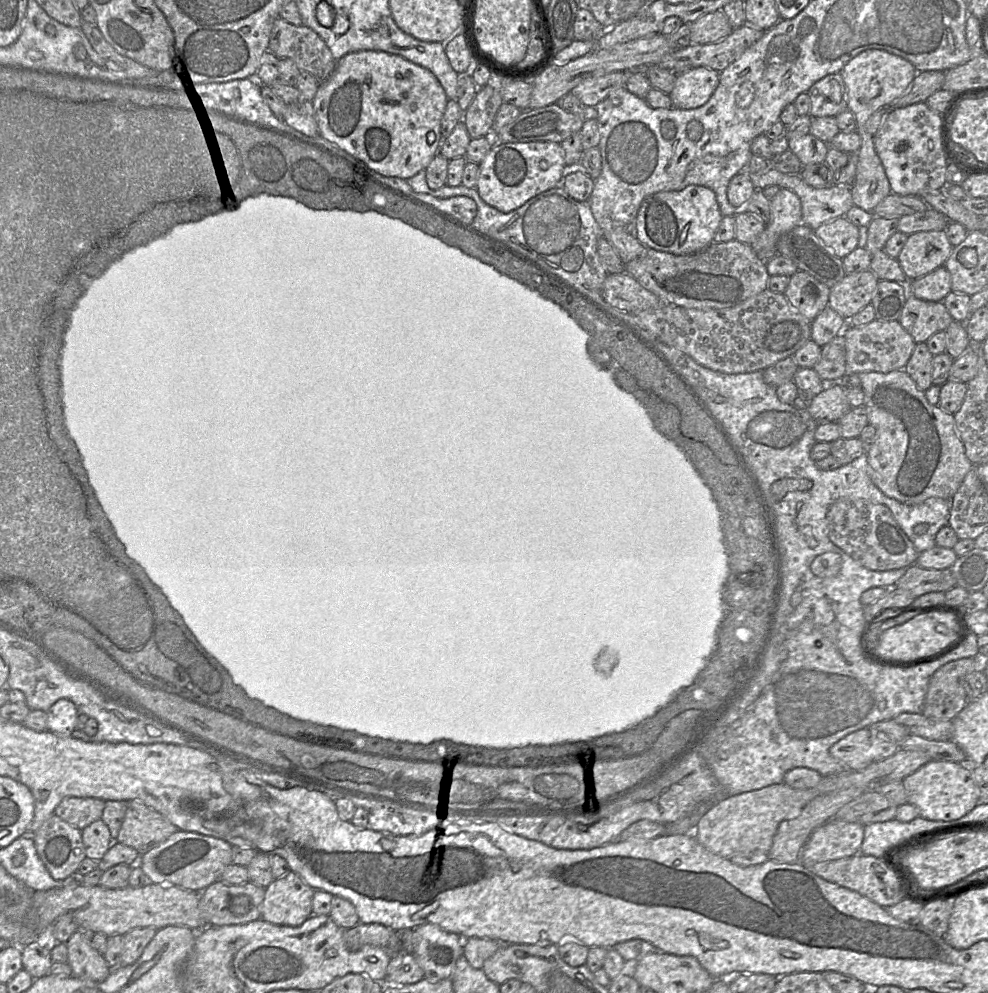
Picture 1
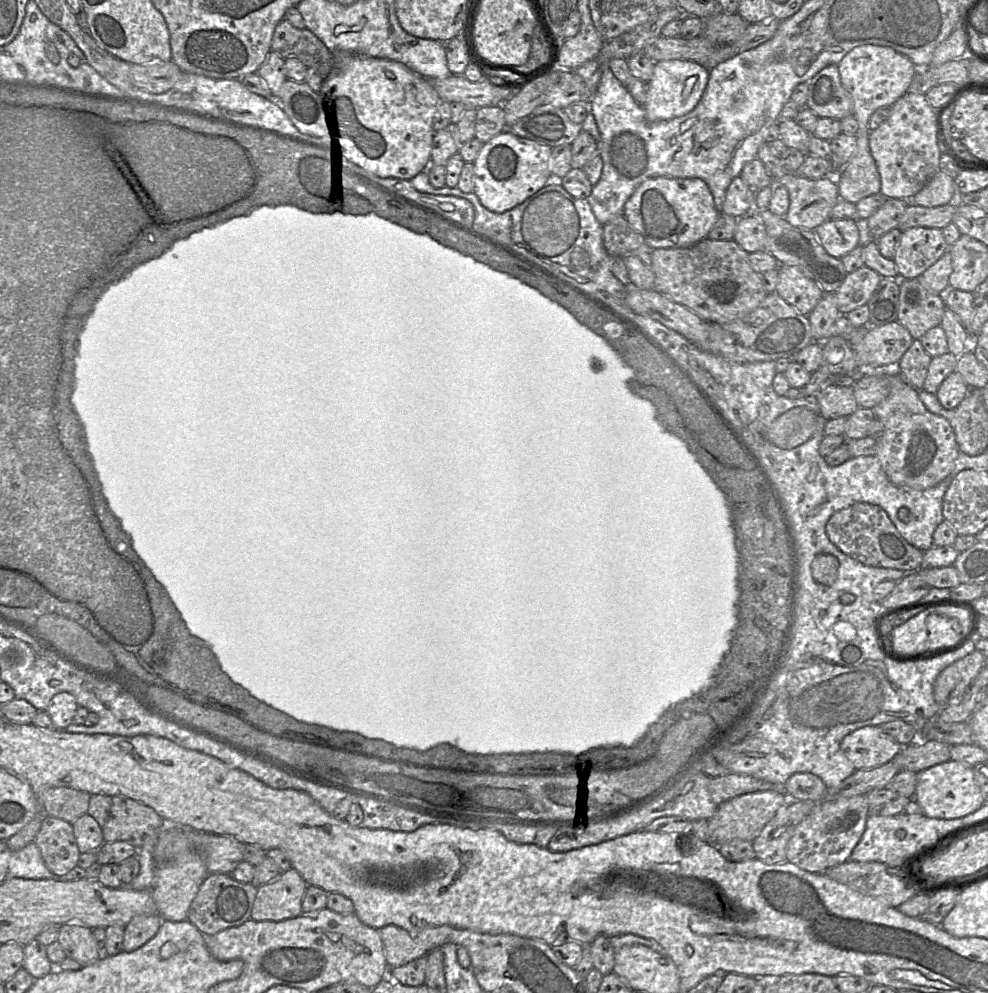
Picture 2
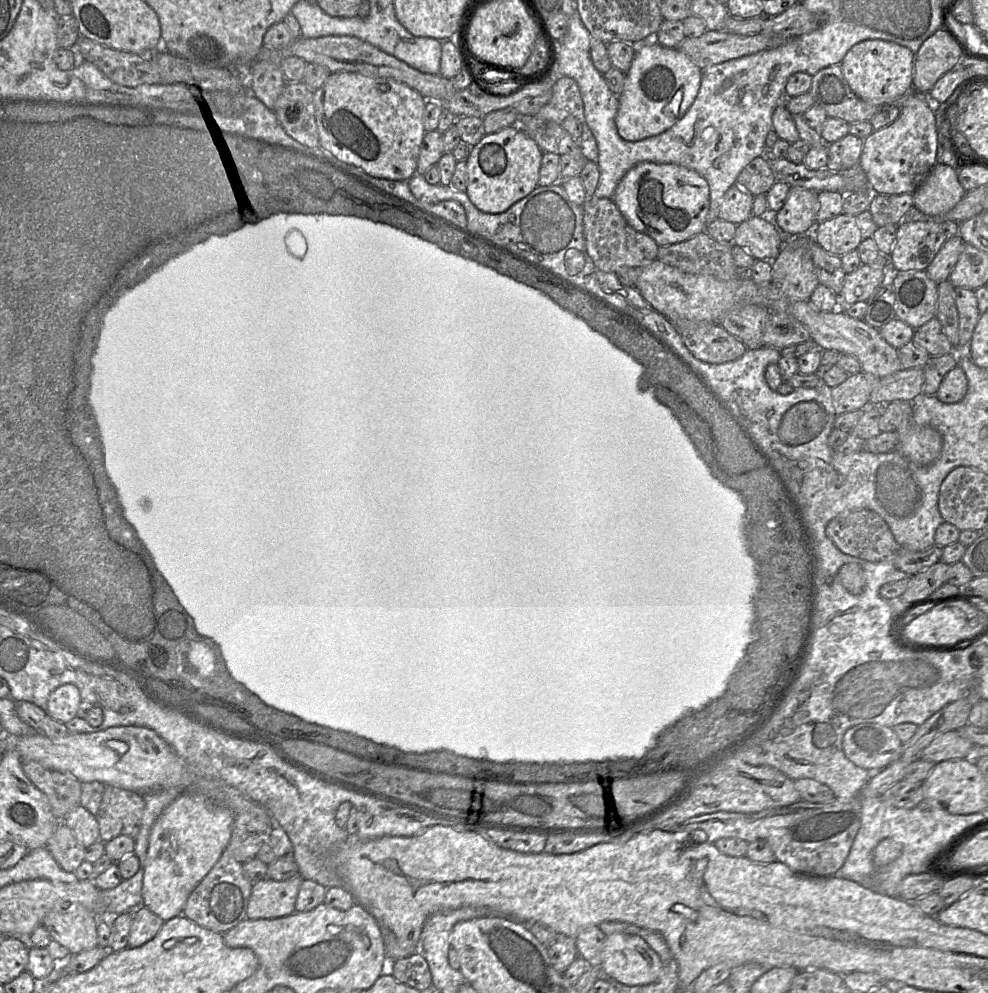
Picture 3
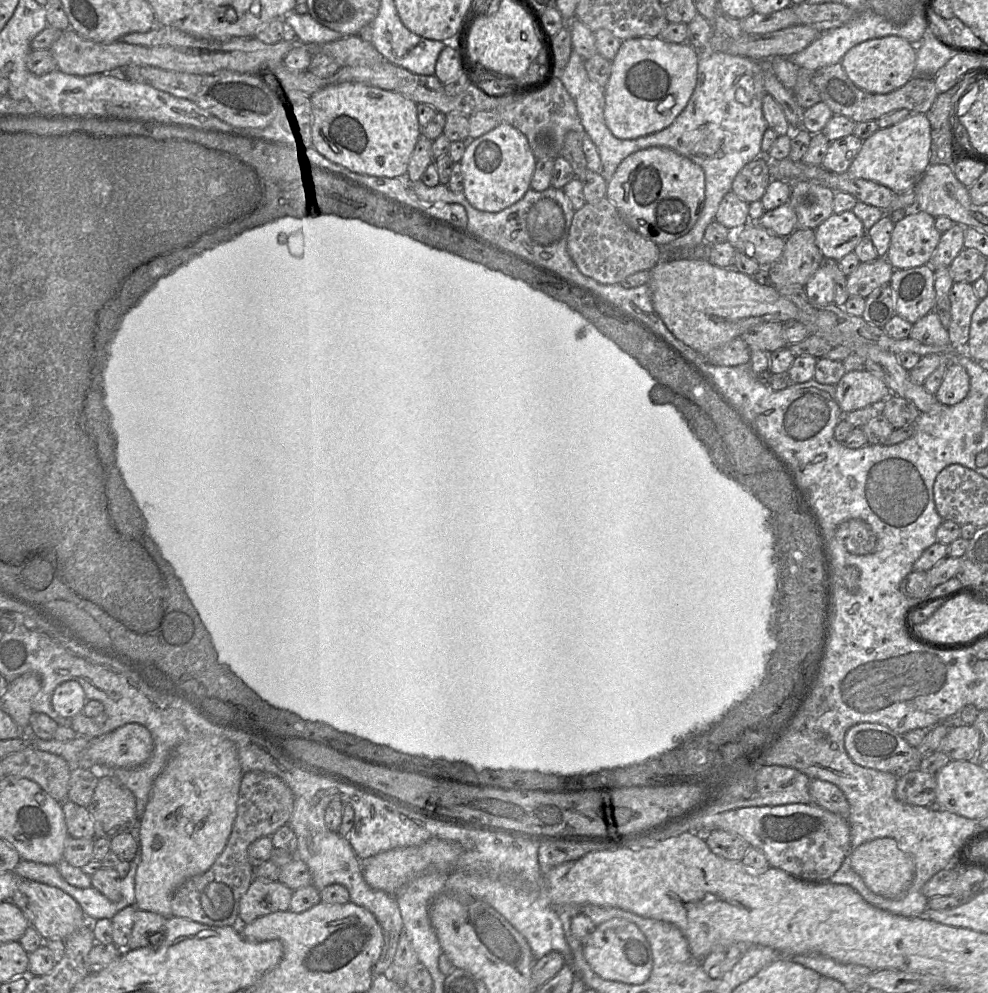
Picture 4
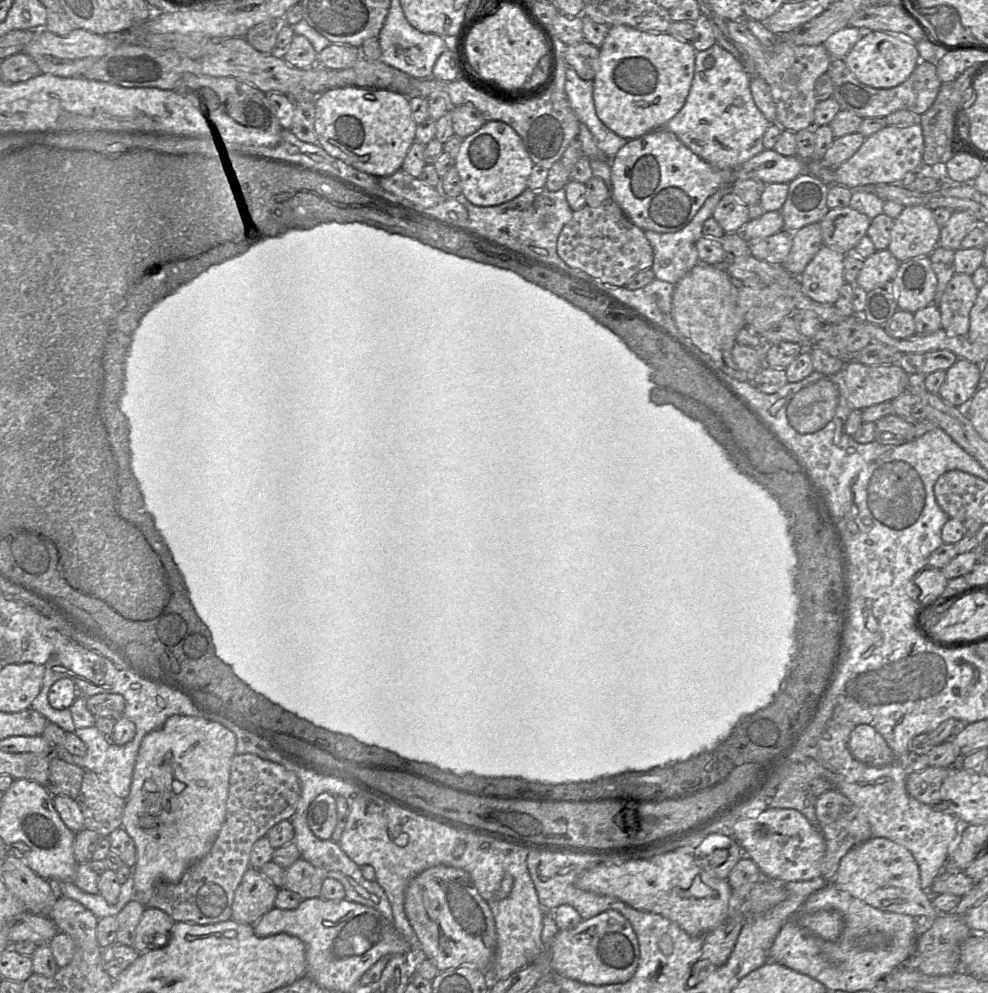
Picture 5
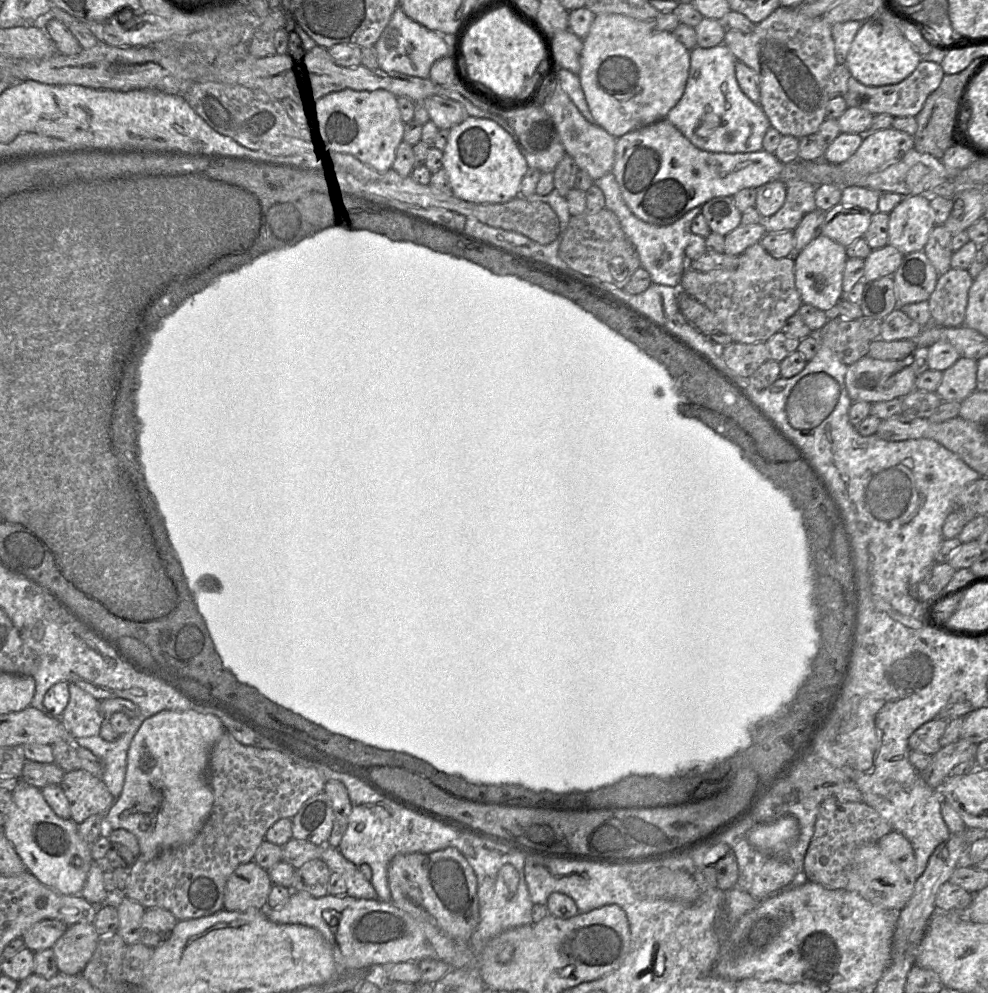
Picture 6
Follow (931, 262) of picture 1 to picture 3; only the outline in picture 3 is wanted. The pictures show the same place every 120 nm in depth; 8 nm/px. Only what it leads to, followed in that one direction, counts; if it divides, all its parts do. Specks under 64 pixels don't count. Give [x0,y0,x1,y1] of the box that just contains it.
[889,220,946,276]

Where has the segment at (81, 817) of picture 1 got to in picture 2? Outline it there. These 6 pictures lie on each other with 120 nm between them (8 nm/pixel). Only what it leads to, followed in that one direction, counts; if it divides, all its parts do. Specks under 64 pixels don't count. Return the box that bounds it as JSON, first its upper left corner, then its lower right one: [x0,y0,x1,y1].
[42,787,90,825]

